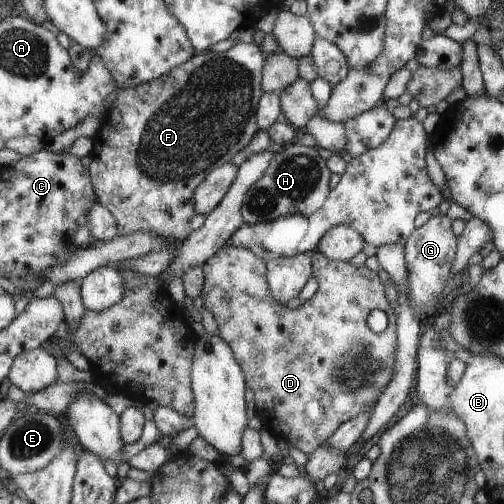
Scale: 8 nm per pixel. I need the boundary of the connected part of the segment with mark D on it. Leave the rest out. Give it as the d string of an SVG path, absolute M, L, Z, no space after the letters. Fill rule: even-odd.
M225 244L211 258L207 258L202 265L204 275L202 285L203 309L208 310L213 315L213 320L217 325L217 330L219 330L219 336L229 344L229 348L233 352L233 358L236 359L236 362L240 364L243 370L244 383L247 384L247 387L254 394L256 416L260 419L262 427L269 428L270 432L278 439L290 443L291 446L308 456L313 453L313 450L318 449L325 441L332 437L336 433L336 430L341 425L344 425L346 421L357 417L357 414L361 412L365 412L365 410L369 409L369 406L376 405L376 402L380 399L380 395L388 387L388 383L392 381L396 363L396 350L398 348L398 340L396 339L396 314L385 298L385 286L381 283L378 275L367 270L364 265L354 268L347 261L333 261L332 259L325 258L323 254L320 254L316 250L313 250L311 253L313 254L313 277L315 277L318 284L317 292L309 300L304 300L303 304L297 306L294 310L289 310L287 306L277 303L271 297L271 292L267 284L267 264L253 255L253 252L249 248ZM375 308L383 311L388 321L387 328L378 334L374 334L366 326L367 315Z

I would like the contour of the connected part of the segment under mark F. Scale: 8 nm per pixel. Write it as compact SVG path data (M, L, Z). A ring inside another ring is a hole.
M236 43L225 52L205 51L196 53L188 61L175 66L162 77L155 78L151 82L143 82L139 86L133 86L132 89L121 88L118 90L113 106L108 107L103 114L101 126L92 138L93 148L88 154L89 166L87 169L88 175L91 176L92 186L95 188L96 200L105 206L105 209L113 216L114 222L117 224L135 224L135 233L149 232L149 234L157 234L165 240L178 243L183 242L192 233L189 220L196 214L194 194L201 182L207 177L208 172L217 169L217 166L225 165L225 162L230 162L237 152L249 144L253 134L258 130L257 124L255 124L256 107L263 94L260 83L263 77L264 58L263 52L254 43Z

